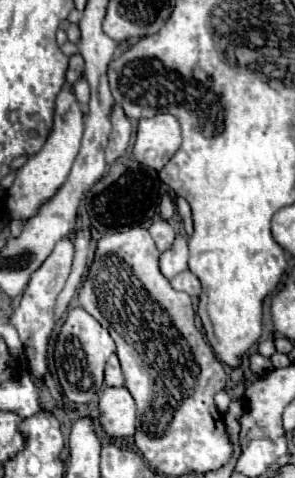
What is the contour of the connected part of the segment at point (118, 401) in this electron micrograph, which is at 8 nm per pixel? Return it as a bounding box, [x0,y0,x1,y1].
[99,388,135,438]

